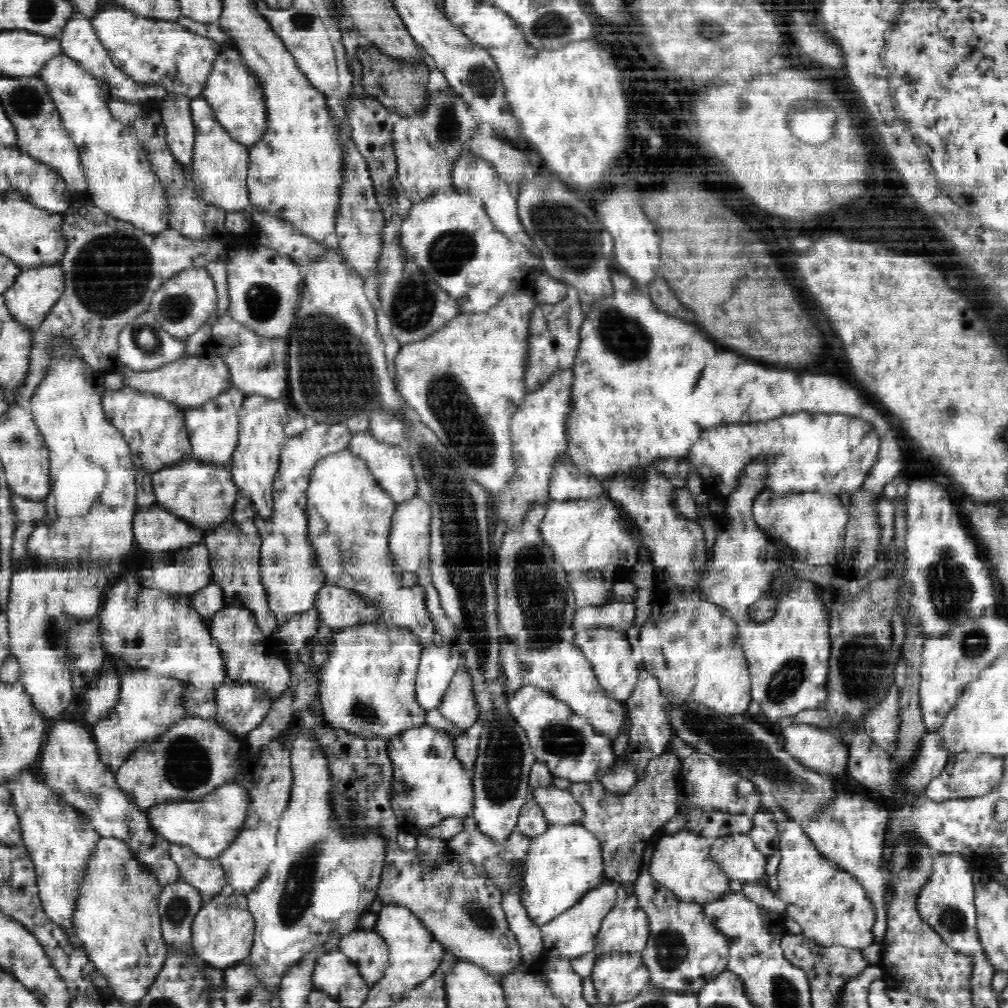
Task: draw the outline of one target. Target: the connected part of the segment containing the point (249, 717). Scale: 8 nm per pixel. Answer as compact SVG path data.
M226 681L214 689L212 717L218 726L245 737L260 726L271 704L262 689Z

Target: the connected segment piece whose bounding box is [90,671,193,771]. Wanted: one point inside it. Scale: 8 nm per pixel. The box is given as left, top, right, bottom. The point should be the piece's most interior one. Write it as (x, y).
(150, 705)

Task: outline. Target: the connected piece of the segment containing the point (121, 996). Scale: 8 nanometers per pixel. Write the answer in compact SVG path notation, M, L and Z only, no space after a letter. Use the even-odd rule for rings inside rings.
M98 837L82 866L76 881L76 902L73 904L71 930L74 937L88 953L94 965L104 972L114 992L112 999L138 1004L158 974L163 970L168 956L168 947L162 937L161 919L158 911L162 887L152 871L138 862L129 846L114 837Z

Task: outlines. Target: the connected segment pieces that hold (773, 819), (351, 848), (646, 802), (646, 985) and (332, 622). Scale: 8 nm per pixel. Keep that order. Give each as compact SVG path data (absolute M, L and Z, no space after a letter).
M758 806L752 814L753 827L749 830L752 839L769 857L779 848L779 817L770 808Z
M304 733L299 734L291 752L295 785L292 800L284 810L279 825L277 852L266 878L247 894L249 910L255 921L252 951L248 955L248 970L263 990L268 1005L278 1005L280 988L284 978L308 958L323 954L327 943L334 938L340 940L348 934L363 930L363 918L377 903L377 890L385 861L384 844L380 837L344 838L329 821L327 790L329 772L324 755L310 742Z
M662 754L648 759L637 781L624 793L608 789L601 779L591 781L570 781L569 791L582 809L580 822L588 830L598 835L603 846L604 879L610 880L619 887L634 886L644 868L644 851L653 845L663 833L663 828L677 818L678 782L681 781L681 764L674 754Z
M610 953L599 955L591 980L601 1006L612 1006L650 990L651 979L643 964L643 954Z
M330 584L318 589L313 608L322 627L330 631L372 623L375 617L375 610L369 609L353 591Z

